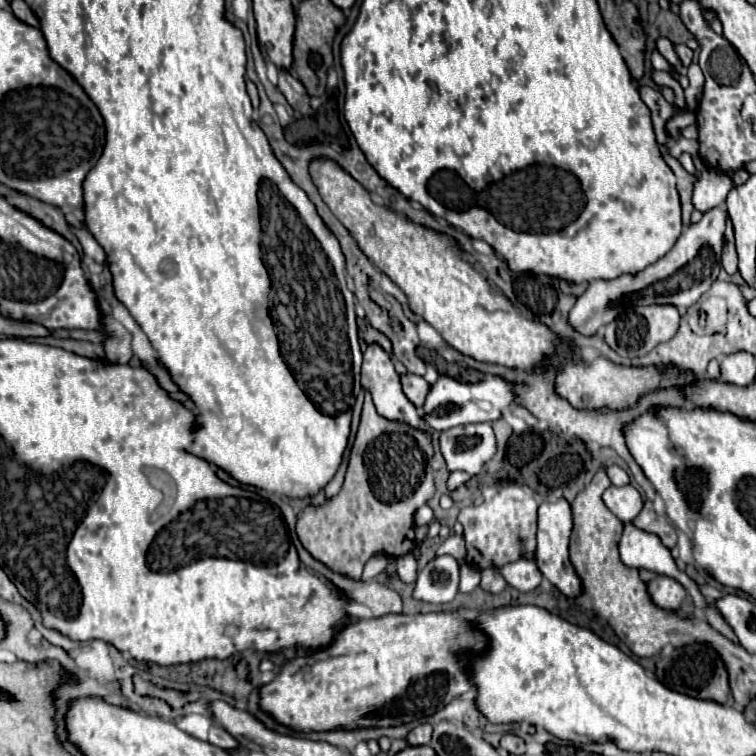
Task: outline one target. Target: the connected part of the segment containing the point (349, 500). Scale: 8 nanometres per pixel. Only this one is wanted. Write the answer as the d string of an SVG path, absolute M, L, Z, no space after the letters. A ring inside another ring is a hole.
M366 393L362 421L360 421L360 429L358 429L358 435L356 435L354 447L352 447L352 455L350 455L342 491L320 507L306 507L298 517L296 533L298 533L298 539L302 541L304 549L314 559L324 563L330 571L348 575L354 581L360 581L366 561L374 555L384 555L384 557L408 555L416 547L414 513L418 507L426 505L436 493L434 479L430 479L426 473L430 453L432 453L430 431L418 431L406 423L384 419L382 415L378 415L370 393Z

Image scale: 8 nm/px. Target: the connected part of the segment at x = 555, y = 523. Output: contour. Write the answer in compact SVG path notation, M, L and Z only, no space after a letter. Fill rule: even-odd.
M560 497L558 501L544 501L538 507L538 547L536 547L536 563L542 575L556 585L566 597L576 597L580 593L580 579L568 559L568 539L572 531L572 509L570 503Z

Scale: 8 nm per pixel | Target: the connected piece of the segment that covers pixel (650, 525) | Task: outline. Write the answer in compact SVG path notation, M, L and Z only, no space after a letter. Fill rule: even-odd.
M646 501L646 503L644 503L642 515L638 515L632 523L634 523L638 529L656 533L656 535L660 537L660 541L662 541L668 549L672 549L672 547L676 545L676 531L674 531L674 527L666 521L666 517L656 515L652 501Z

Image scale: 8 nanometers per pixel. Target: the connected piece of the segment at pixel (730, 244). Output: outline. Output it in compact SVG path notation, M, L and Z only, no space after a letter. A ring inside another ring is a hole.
M730 218L727 219L724 233L724 249L722 249L722 267L728 275L738 271L738 257L736 257L734 231Z

